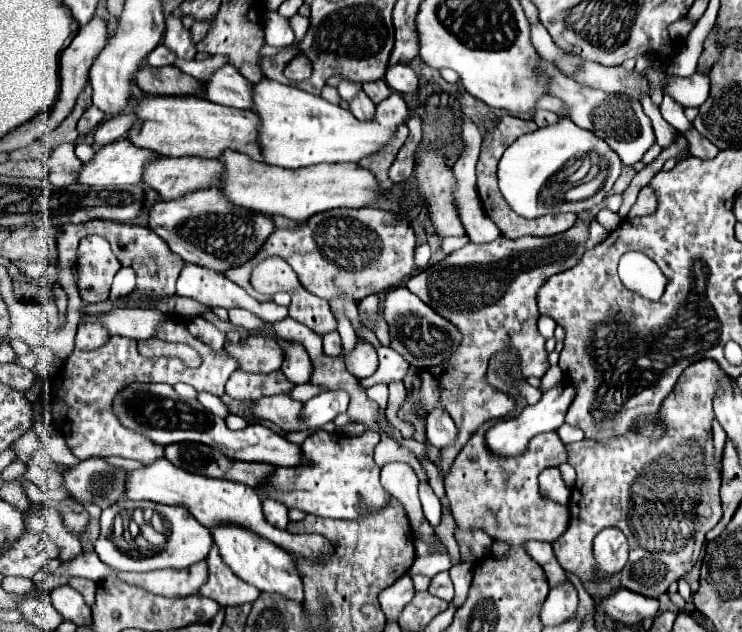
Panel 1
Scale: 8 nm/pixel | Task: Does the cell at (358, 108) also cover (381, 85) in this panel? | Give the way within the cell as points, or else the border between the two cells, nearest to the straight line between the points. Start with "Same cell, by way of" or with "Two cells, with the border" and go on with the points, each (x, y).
Two cells, with the border (362, 90), (364, 90), (364, 93), (366, 93), (366, 95), (368, 95), (368, 97), (376, 104)

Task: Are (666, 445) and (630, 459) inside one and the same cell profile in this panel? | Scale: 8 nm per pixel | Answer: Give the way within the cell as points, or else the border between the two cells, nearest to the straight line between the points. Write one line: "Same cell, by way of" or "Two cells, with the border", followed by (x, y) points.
Same cell, by way of (648, 458)

